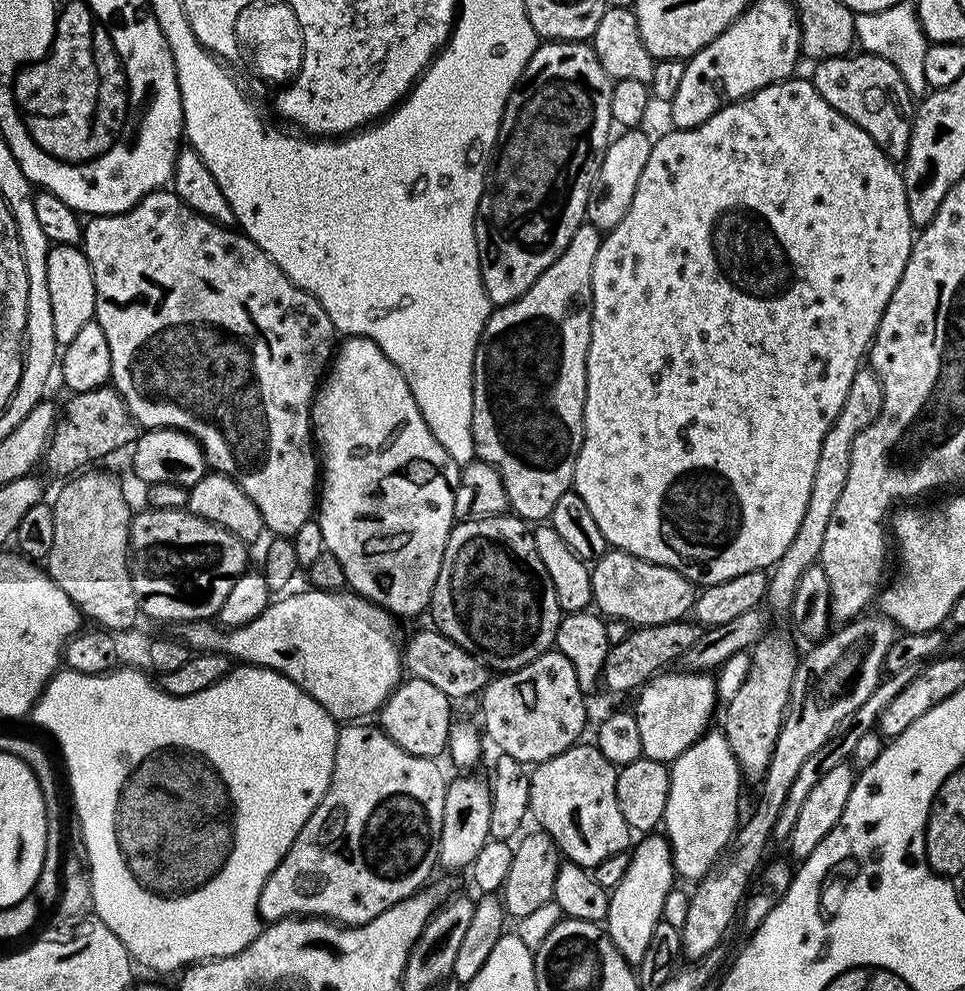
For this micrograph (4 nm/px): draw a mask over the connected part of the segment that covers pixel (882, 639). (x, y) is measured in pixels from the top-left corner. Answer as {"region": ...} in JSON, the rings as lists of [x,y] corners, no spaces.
{"region":[[[861,615],[847,621],[837,630],[829,631],[819,644],[811,645],[808,653],[796,665],[792,693],[788,699],[788,710],[784,713],[782,730],[770,758],[770,766],[764,779],[759,781],[760,801],[756,809],[737,827],[732,843],[720,853],[719,860],[700,877],[690,892],[690,910],[686,914],[686,926],[679,928],[682,938],[682,956],[685,961],[701,960],[710,950],[721,947],[724,935],[732,923],[737,923],[738,913],[750,891],[750,885],[765,859],[764,851],[772,840],[774,822],[782,814],[786,794],[790,794],[790,785],[798,778],[798,770],[806,763],[806,758],[834,734],[838,722],[846,718],[874,690],[882,679],[884,659],[890,646],[896,641],[898,629],[887,616]]]}

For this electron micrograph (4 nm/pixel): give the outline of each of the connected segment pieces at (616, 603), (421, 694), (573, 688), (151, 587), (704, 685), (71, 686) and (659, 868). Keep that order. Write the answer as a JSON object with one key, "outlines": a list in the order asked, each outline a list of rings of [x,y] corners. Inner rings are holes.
{"outlines":[[[[609,550],[604,553],[603,558],[591,565],[591,570],[592,604],[605,617],[611,618],[613,621],[627,620],[632,626],[674,622],[675,620],[685,619],[693,611],[696,603],[697,589],[682,574],[678,574],[672,568],[667,568],[661,564],[651,564],[642,558],[631,556],[629,552]]],[[[408,678],[396,685],[389,694],[388,701],[381,706],[378,724],[395,744],[402,746],[402,750],[415,756],[440,758],[445,755],[448,732],[454,723],[452,708],[453,701],[446,694],[442,694],[442,690],[430,686],[430,682]]],[[[549,650],[541,654],[534,662],[522,666],[513,672],[505,672],[489,679],[483,692],[478,697],[480,712],[484,715],[482,732],[500,747],[503,755],[514,758],[525,766],[535,766],[544,760],[562,754],[581,739],[584,723],[588,720],[588,708],[584,705],[585,692],[578,686],[578,674],[574,674],[574,666],[570,666],[570,658],[561,652]]],[[[148,508],[143,511],[137,511],[133,515],[132,525],[130,526],[130,538],[128,539],[128,565],[130,566],[130,574],[134,582],[134,594],[137,602],[140,604],[140,612],[143,615],[148,615],[152,620],[176,620],[175,622],[187,622],[189,620],[211,621],[213,618],[219,617],[222,602],[226,602],[226,594],[230,594],[236,579],[244,572],[249,571],[249,545],[245,541],[239,540],[230,530],[226,530],[209,520],[203,520],[200,516],[195,516],[195,514],[184,508]]],[[[689,670],[665,671],[657,674],[639,689],[635,697],[634,715],[638,722],[638,734],[642,738],[642,750],[649,760],[668,764],[677,760],[694,742],[709,731],[712,711],[716,708],[716,684],[709,673]]],[[[236,666],[206,690],[189,696],[166,694],[159,683],[147,680],[136,668],[117,667],[113,671],[84,674],[69,670],[57,671],[49,680],[36,702],[34,717],[52,732],[60,743],[64,764],[68,767],[68,784],[72,787],[72,800],[76,803],[76,816],[80,819],[80,832],[84,835],[84,848],[88,871],[92,877],[92,906],[95,915],[124,944],[124,950],[137,965],[152,972],[176,972],[203,960],[221,960],[238,954],[258,938],[262,921],[258,898],[266,878],[282,862],[286,850],[298,838],[298,830],[306,826],[306,818],[314,814],[318,802],[326,794],[334,770],[337,721],[310,694],[306,694],[293,680],[281,672],[255,666]]],[[[648,834],[641,840],[644,841],[636,849],[631,849],[625,876],[611,889],[606,921],[608,937],[614,946],[618,946],[618,954],[622,954],[622,958],[626,958],[626,962],[633,966],[642,962],[650,934],[654,934],[654,926],[658,926],[660,921],[662,902],[666,902],[666,894],[670,894],[677,879],[676,868],[672,864],[672,848],[667,839],[660,834]]]]}

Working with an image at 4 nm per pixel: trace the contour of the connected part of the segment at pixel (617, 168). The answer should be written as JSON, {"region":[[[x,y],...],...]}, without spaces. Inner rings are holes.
{"region":[[[629,128],[619,134],[621,136],[617,135],[604,151],[604,161],[596,175],[596,186],[588,199],[587,223],[602,234],[611,232],[614,226],[618,226],[618,222],[622,222],[622,218],[626,218],[626,210],[630,210],[630,202],[634,202],[638,178],[642,178],[642,170],[646,170],[646,161],[650,159],[650,150],[654,143],[653,137],[648,137],[640,128]]]}

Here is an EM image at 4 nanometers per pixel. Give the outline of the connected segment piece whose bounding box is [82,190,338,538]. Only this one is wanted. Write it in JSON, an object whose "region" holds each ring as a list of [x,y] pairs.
{"region":[[[157,190],[149,196],[143,196],[129,212],[92,216],[89,221],[82,228],[82,247],[94,274],[94,323],[102,326],[102,334],[106,334],[106,346],[110,346],[111,387],[124,399],[141,429],[176,428],[193,436],[204,451],[205,465],[213,472],[232,477],[238,486],[242,486],[242,490],[246,490],[246,498],[250,498],[250,502],[258,507],[269,533],[280,538],[294,536],[313,517],[318,500],[318,452],[312,434],[312,402],[316,399],[338,340],[337,330],[330,322],[330,314],[326,314],[324,307],[306,290],[297,286],[249,236],[190,210],[190,206],[186,206],[186,202],[179,200],[171,190]]]}

